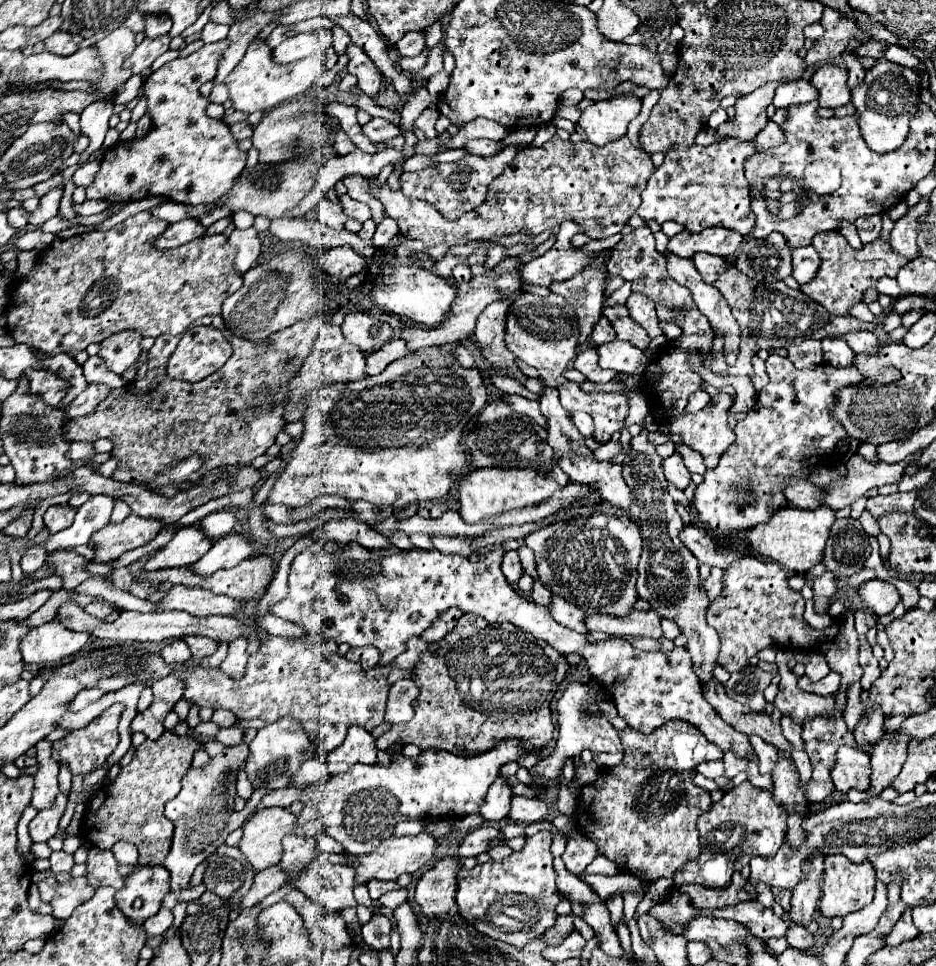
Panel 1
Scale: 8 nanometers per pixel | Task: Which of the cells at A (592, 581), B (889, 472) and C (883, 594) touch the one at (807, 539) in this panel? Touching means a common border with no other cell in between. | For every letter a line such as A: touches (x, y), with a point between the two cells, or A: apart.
A: apart
B: touches (829, 507)
C: apart

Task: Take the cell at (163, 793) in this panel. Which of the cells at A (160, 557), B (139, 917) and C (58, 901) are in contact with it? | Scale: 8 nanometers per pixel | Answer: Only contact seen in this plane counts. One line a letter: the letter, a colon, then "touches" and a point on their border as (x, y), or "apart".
A: apart
B: touches (149, 865)
C: apart

